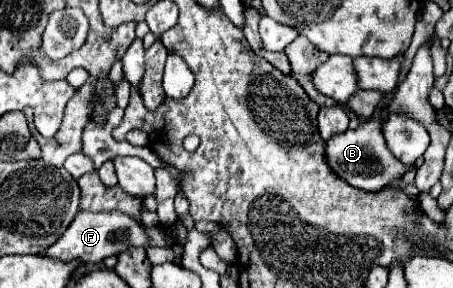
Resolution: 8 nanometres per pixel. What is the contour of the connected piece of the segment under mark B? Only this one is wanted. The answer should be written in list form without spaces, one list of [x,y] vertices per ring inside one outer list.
[[[397,87],[389,93],[383,95],[383,101],[379,103],[379,109],[375,109],[375,113],[371,115],[369,121],[361,121],[359,127],[355,129],[347,129],[345,133],[339,133],[337,137],[331,137],[325,143],[325,153],[327,153],[327,163],[331,165],[333,173],[339,173],[339,177],[343,177],[343,181],[355,185],[363,185],[363,187],[355,187],[355,189],[363,189],[363,191],[383,191],[387,189],[395,179],[401,179],[407,171],[409,165],[403,165],[387,147],[383,133],[381,133],[381,123],[379,123],[379,113],[383,113],[391,101],[391,97],[395,97]]]

